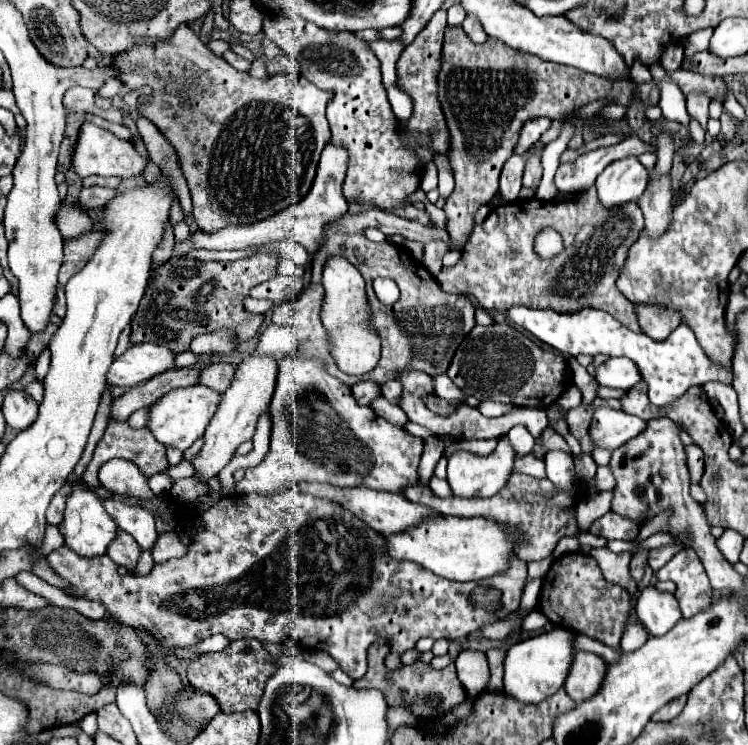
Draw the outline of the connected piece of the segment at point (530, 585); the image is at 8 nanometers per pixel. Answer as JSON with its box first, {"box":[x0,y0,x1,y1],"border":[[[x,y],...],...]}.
{"box":[520,579,542,611],"border":[[[530,579],[524,587],[524,593],[522,593],[522,603],[520,603],[520,609],[524,611],[532,611],[534,609],[534,603],[538,603],[538,595],[540,595],[540,587],[542,587],[542,579]]]}

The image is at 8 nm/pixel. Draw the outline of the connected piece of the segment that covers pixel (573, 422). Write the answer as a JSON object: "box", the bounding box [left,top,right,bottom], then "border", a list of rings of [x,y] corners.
{"box":[565,399,622,453],"border":[[[595,399],[590,405],[586,406],[582,403],[566,413],[565,420],[568,428],[570,428],[570,433],[578,439],[584,452],[591,453],[594,449],[594,443],[589,436],[589,429],[594,409],[598,409],[598,405],[608,405],[612,409],[622,411],[622,403],[618,399]]]}

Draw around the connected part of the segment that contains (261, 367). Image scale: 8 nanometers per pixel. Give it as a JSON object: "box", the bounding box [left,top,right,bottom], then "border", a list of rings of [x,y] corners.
{"box":[192,351,278,481],"border":[[[252,351],[242,359],[242,363],[238,365],[238,369],[232,377],[230,387],[222,393],[222,401],[220,401],[210,425],[206,427],[204,447],[192,461],[192,465],[196,469],[194,475],[200,481],[216,477],[220,473],[220,469],[234,457],[236,447],[244,441],[252,441],[260,415],[264,411],[268,411],[268,407],[270,407],[272,393],[276,387],[276,375],[278,375],[278,361],[274,361],[274,357],[258,357],[258,353]]]}

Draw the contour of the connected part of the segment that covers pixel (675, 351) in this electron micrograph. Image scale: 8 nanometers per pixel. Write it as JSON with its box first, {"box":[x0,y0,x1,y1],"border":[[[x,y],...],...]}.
{"box":[500,305,732,407],"border":[[[514,305],[510,309],[502,309],[500,313],[508,323],[514,323],[516,327],[530,331],[542,343],[554,347],[560,353],[568,353],[572,357],[598,355],[598,353],[608,357],[628,357],[630,361],[634,361],[642,381],[646,381],[648,385],[650,403],[658,407],[672,405],[692,385],[704,385],[708,381],[720,381],[726,385],[732,383],[732,365],[724,367],[720,363],[710,361],[710,357],[706,357],[704,349],[696,341],[693,331],[690,331],[690,327],[686,325],[678,325],[664,341],[652,341],[644,333],[632,333],[614,317],[598,309],[582,309],[582,311],[576,311],[574,315],[572,313],[568,315],[568,313],[540,311],[540,309]]]}

